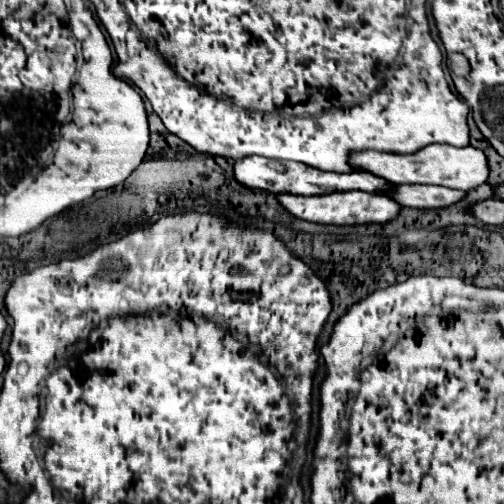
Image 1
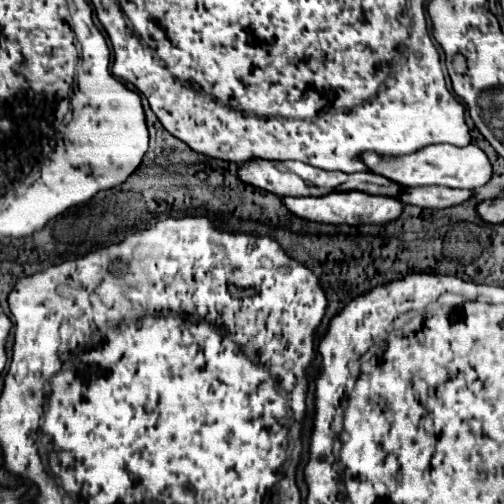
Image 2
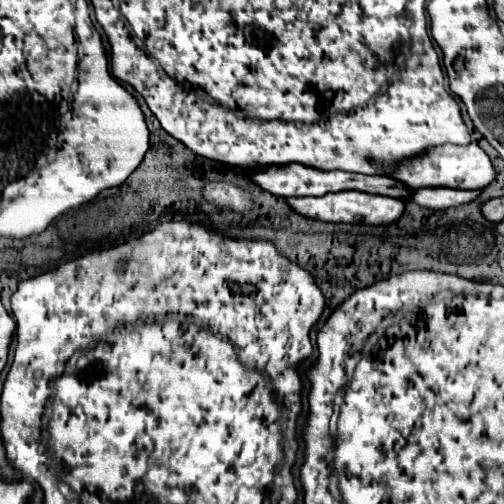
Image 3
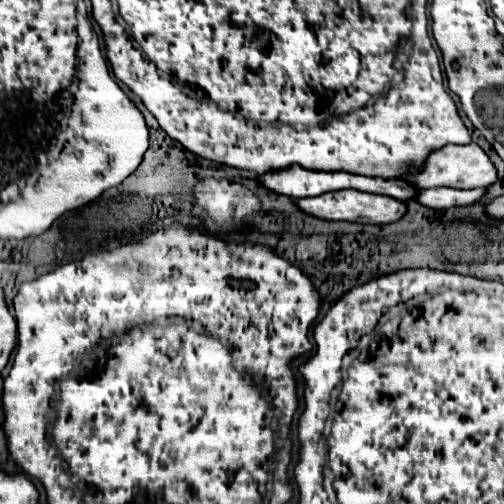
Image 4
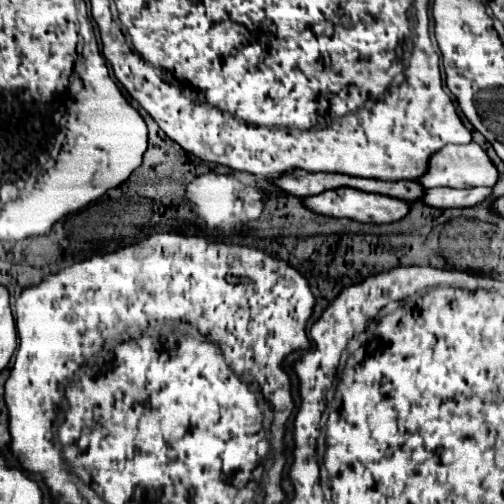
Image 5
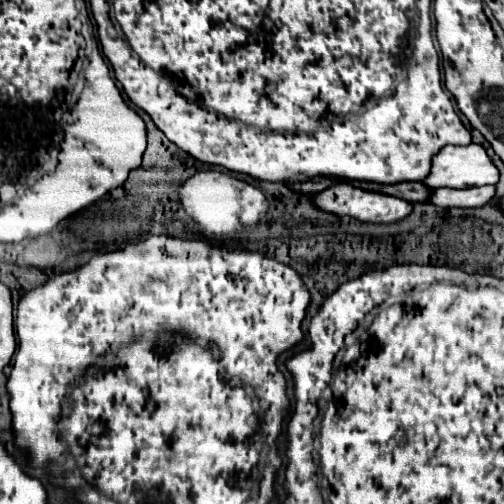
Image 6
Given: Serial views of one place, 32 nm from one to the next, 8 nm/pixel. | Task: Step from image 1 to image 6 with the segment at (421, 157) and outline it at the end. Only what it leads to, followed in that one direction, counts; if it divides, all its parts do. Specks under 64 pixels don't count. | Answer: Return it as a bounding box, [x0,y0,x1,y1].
[424,144,498,188]

